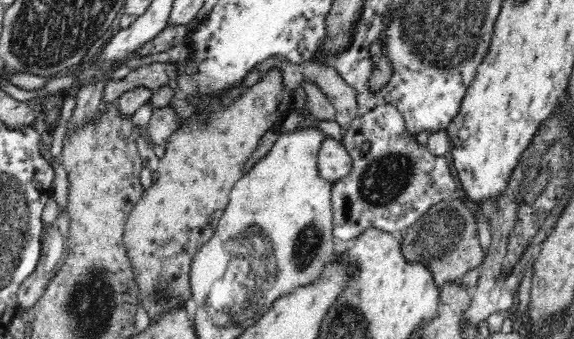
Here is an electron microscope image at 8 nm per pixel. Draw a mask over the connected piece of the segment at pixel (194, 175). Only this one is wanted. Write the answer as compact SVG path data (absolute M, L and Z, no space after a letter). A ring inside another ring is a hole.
M273 69L245 94L221 109L204 129L195 127L190 131L177 131L167 139L165 156L158 162L153 184L145 189L134 206L124 226L123 236L125 256L129 258L139 286L139 304L147 312L151 323L162 321L164 314L183 309L183 304L193 298L190 272L194 256L213 236L218 219L227 206L229 193L246 172L245 164L255 156L263 135L271 126L278 126L292 107L292 92L283 89L281 75ZM159 200L165 200L165 204L159 206Z

